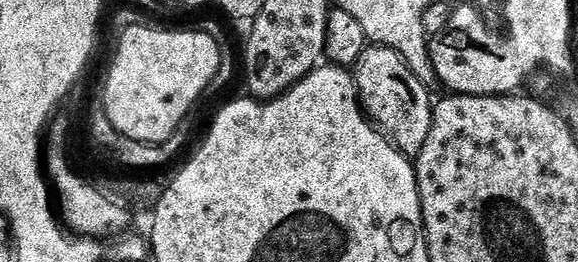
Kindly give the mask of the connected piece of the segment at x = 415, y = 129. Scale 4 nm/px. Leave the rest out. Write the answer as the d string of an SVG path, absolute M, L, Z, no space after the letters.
M369 43L351 72L366 114L406 157L416 159L423 151L423 143L427 143L427 135L431 131L435 101L429 98L428 87L417 78L416 71L405 60L390 46Z

